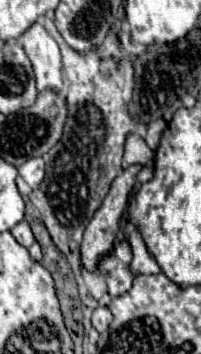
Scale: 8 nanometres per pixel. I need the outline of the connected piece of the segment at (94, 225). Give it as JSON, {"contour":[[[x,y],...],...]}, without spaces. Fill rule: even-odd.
{"contour":[[[130,165],[126,167],[114,181],[112,181],[112,187],[106,195],[106,199],[102,201],[102,207],[94,213],[94,217],[90,219],[86,231],[84,231],[84,239],[82,239],[82,245],[80,245],[80,261],[82,261],[82,267],[90,273],[96,273],[98,271],[98,263],[102,257],[106,257],[110,251],[112,251],[112,243],[114,243],[114,235],[119,230],[120,219],[127,210],[128,199],[132,193],[132,187],[136,183],[136,175],[138,171],[142,169],[142,165]]]}

